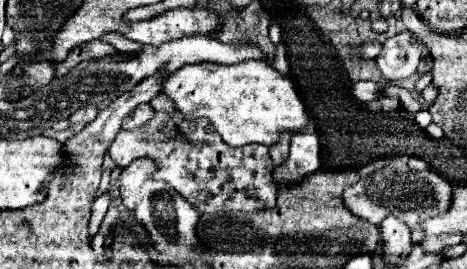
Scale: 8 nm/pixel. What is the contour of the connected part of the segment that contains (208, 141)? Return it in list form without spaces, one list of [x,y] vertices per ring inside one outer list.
[[[174,111],[174,115],[154,113],[152,121],[144,127],[134,131],[120,129],[108,151],[118,167],[128,167],[140,157],[152,159],[156,163],[154,179],[172,185],[200,215],[218,211],[262,211],[276,205],[278,189],[272,177],[274,167],[268,149],[260,145],[228,147],[220,135],[208,131],[206,119],[188,121],[178,111]]]

